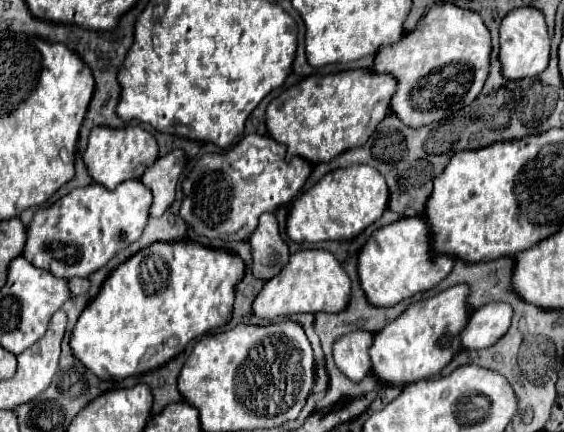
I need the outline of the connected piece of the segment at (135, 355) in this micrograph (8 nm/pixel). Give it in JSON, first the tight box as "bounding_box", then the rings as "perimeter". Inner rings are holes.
{"bounding_box":[72,240,244,380],"perimeter":[[[190,240],[154,242],[130,256],[126,262],[118,264],[116,270],[112,270],[104,280],[100,292],[84,308],[72,330],[72,354],[102,380],[124,380],[126,376],[154,370],[178,356],[188,342],[228,324],[232,318],[234,288],[242,276],[244,262],[238,258],[238,254],[206,248]]]}

